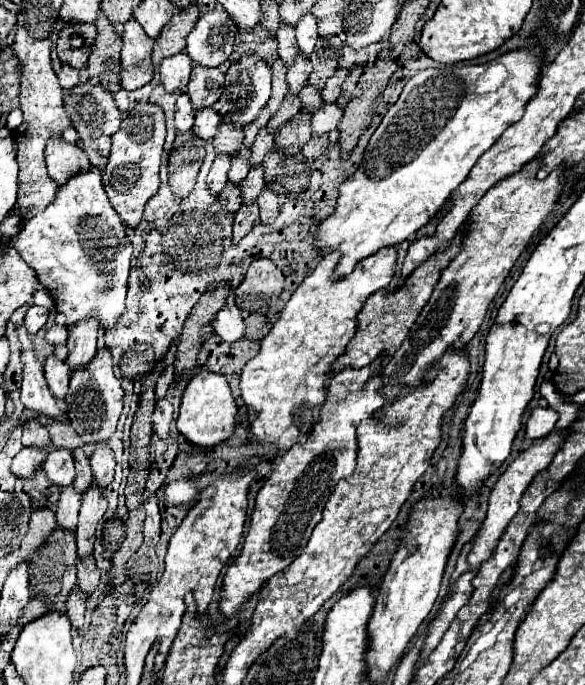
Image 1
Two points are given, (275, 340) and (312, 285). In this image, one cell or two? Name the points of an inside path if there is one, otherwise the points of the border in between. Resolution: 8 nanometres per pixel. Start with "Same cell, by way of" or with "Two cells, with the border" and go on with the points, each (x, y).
Same cell, by way of (276, 336), (290, 324), (297, 314)

